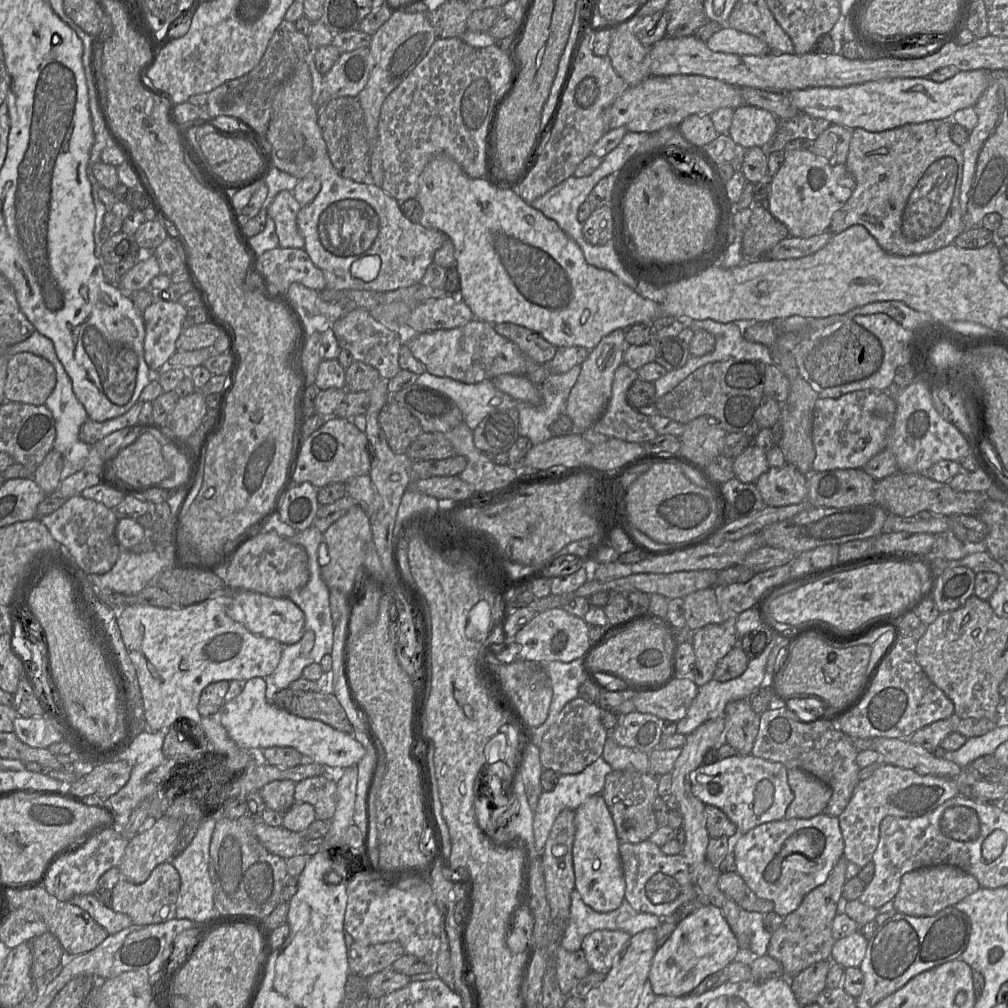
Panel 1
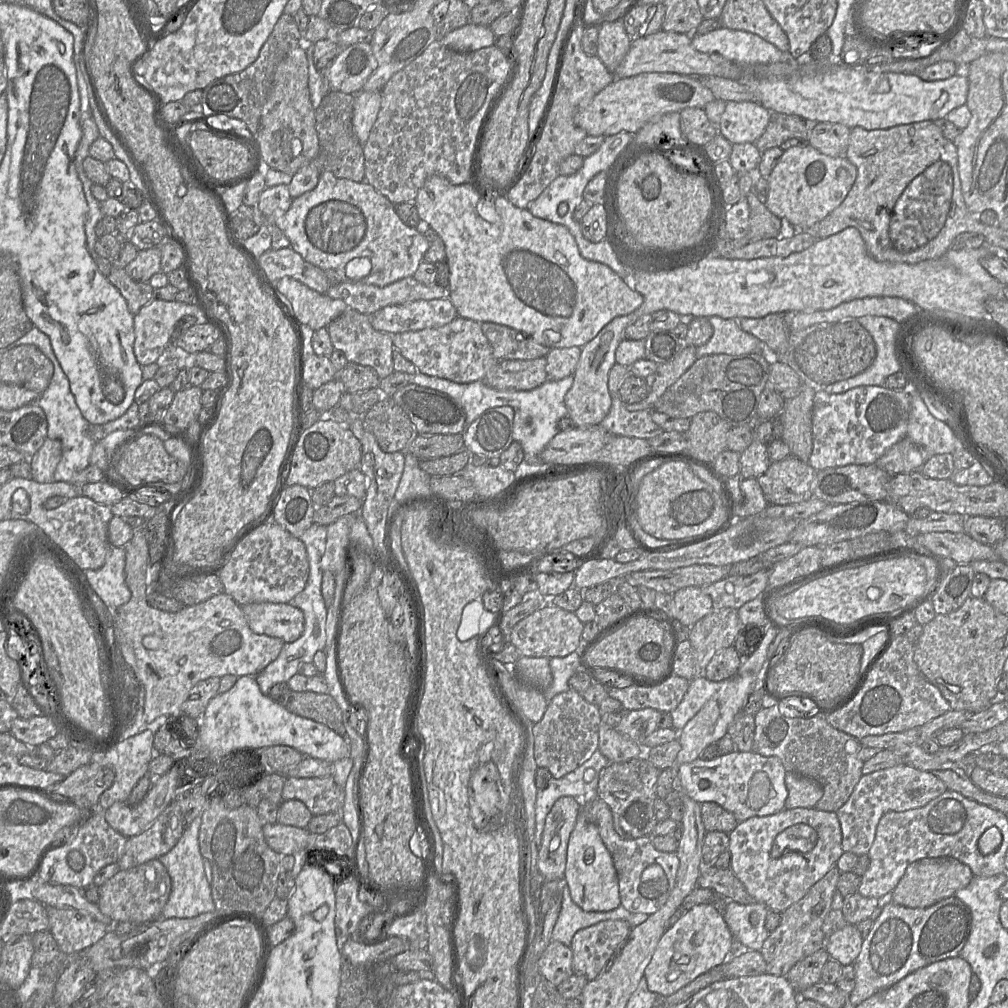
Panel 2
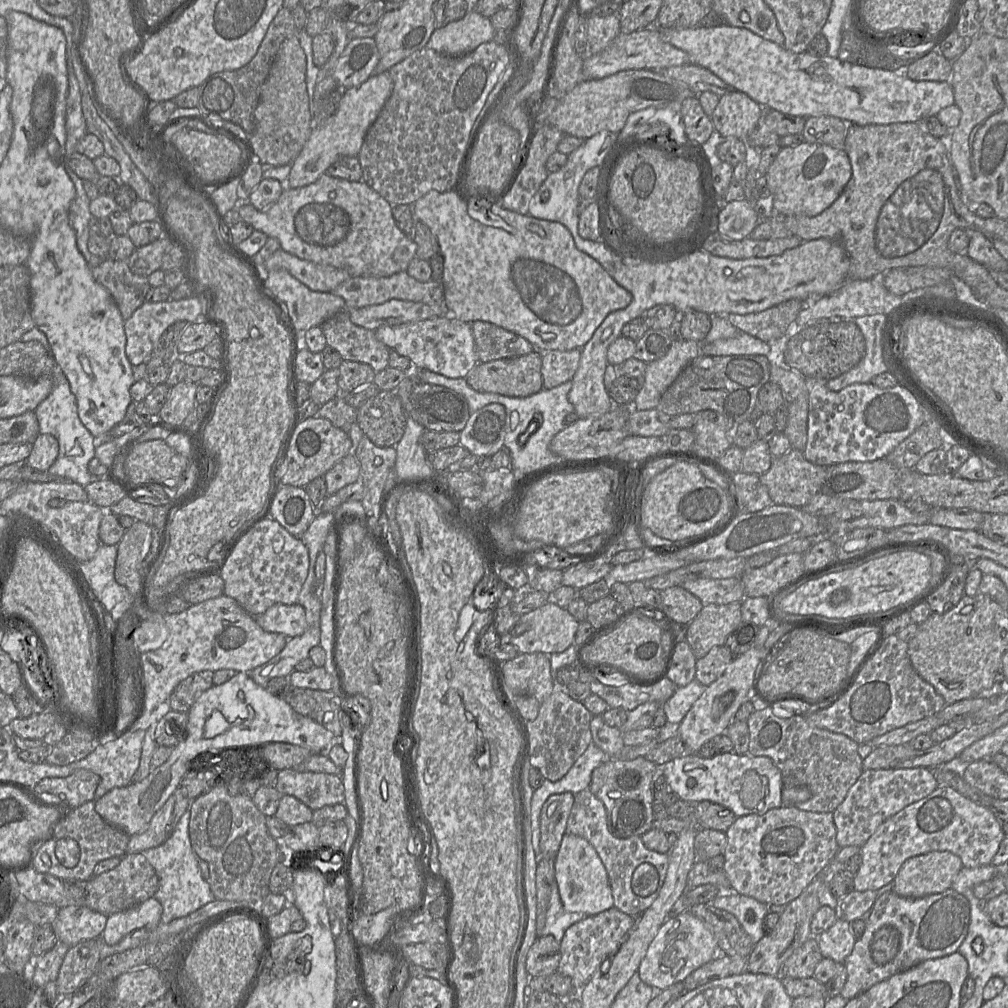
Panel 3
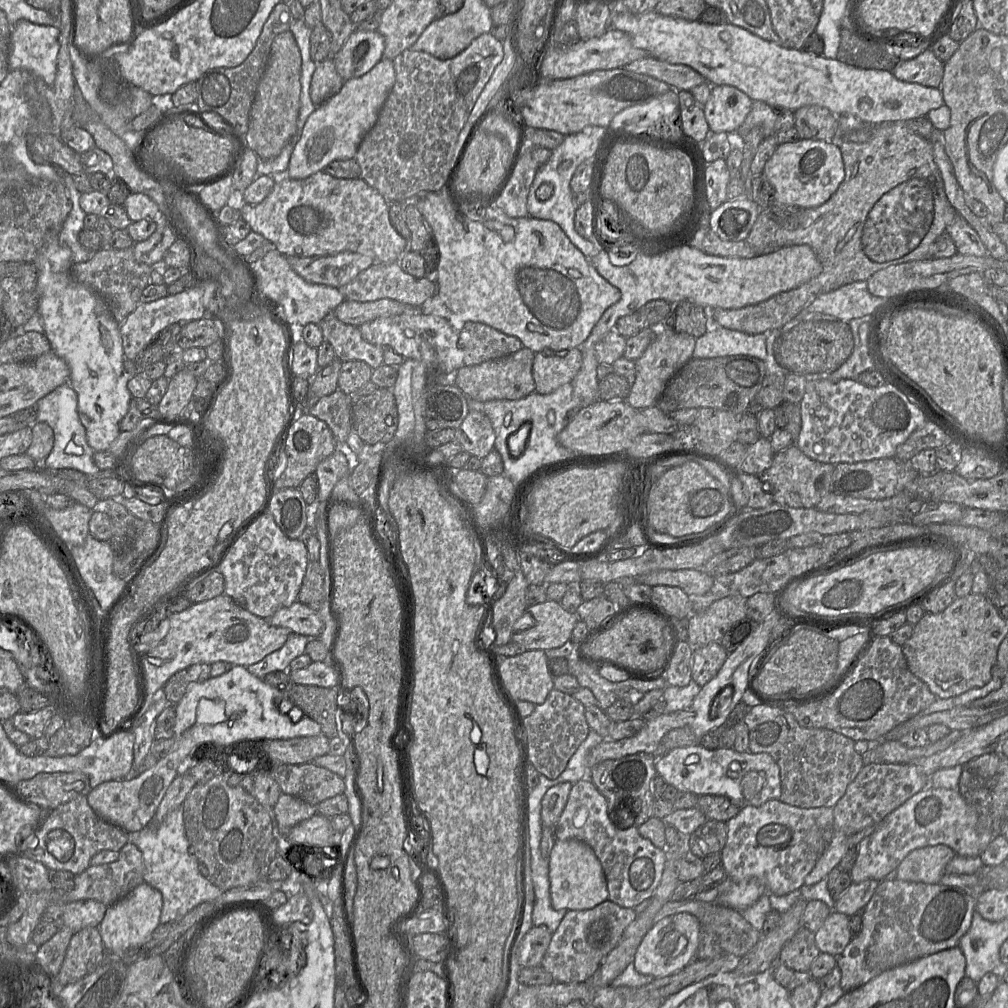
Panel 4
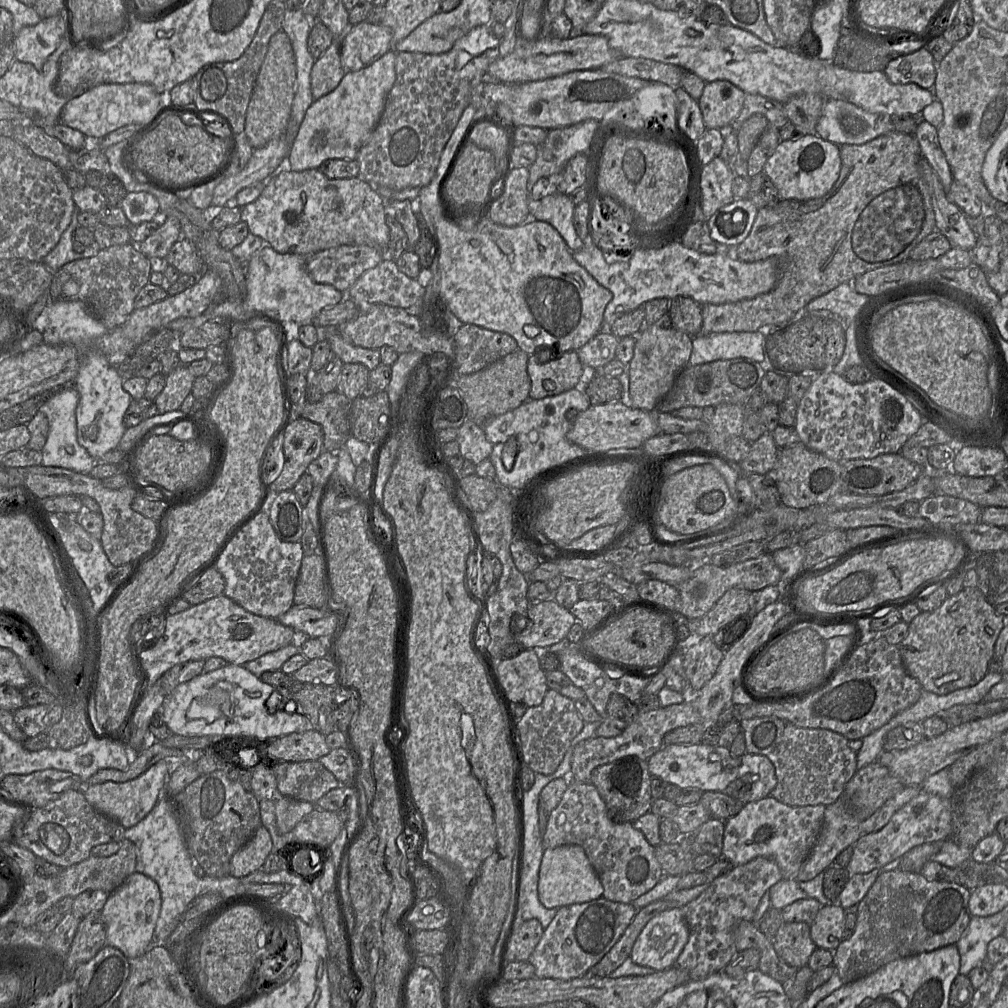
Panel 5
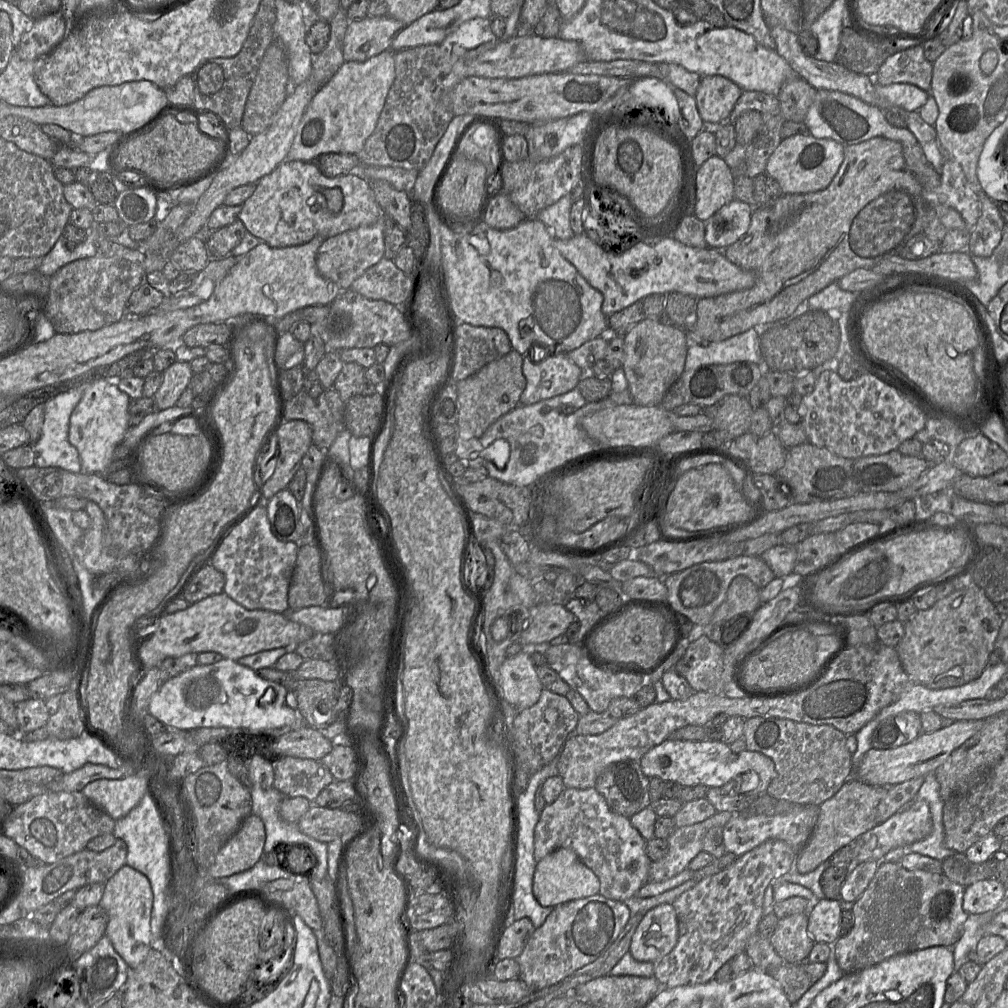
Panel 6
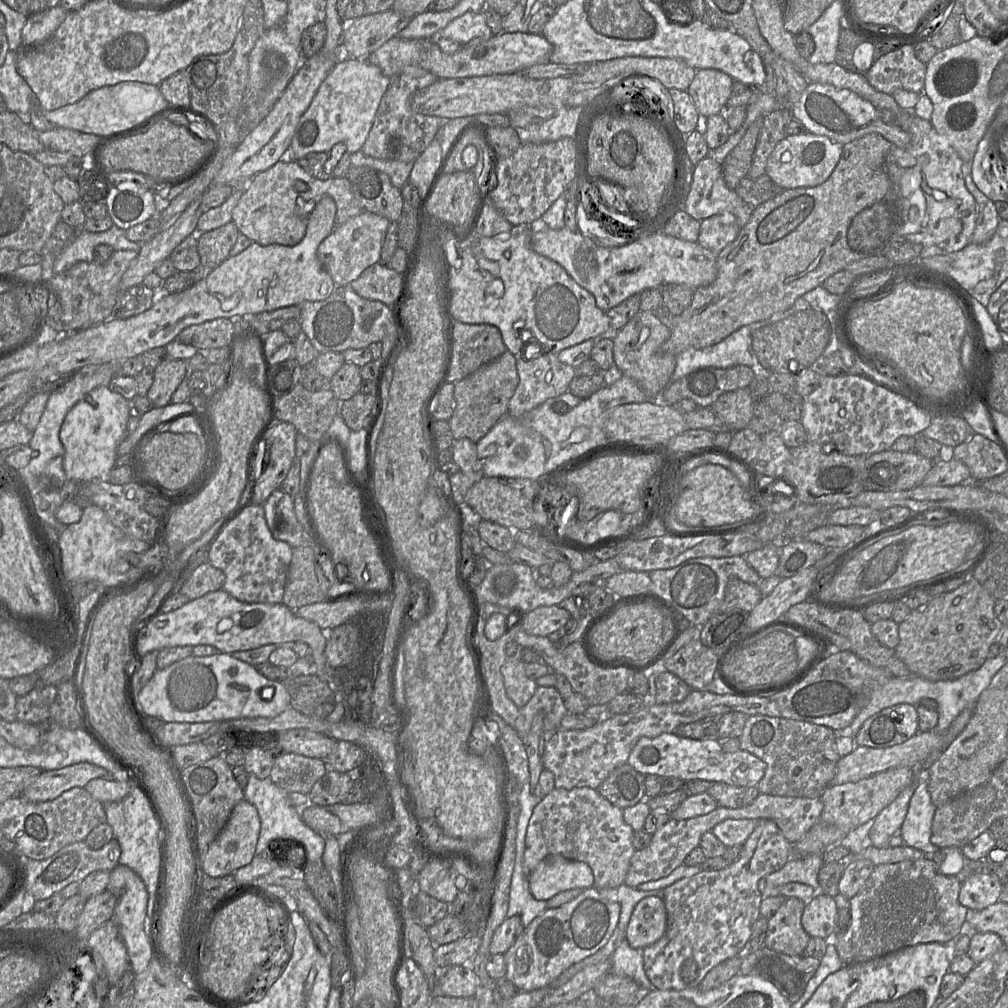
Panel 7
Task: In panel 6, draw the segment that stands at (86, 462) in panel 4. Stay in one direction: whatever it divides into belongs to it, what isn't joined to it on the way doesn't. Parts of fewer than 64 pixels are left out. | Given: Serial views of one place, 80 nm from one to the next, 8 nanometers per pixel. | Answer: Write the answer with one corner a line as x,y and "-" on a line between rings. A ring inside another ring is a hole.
85,383
63,391
45,402
45,415
39,439
31,444
36,453
34,466
60,467
70,472
81,472
77,449
68,440
69,418
83,395

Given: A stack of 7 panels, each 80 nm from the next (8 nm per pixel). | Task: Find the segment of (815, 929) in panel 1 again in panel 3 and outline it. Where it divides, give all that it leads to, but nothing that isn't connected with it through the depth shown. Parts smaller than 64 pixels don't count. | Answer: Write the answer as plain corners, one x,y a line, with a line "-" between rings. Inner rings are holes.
816,877
796,899
785,907
776,927
770,933
765,934
749,954
749,973
781,976
781,968
784,962
797,948
812,937
810,925
813,916
822,907
818,899
818,890
824,883
821,878

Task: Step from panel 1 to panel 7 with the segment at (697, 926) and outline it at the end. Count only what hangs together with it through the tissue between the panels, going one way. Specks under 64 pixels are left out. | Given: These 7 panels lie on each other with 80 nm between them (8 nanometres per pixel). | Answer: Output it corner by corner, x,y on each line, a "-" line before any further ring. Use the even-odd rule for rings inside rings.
646,896
635,906
626,928
631,947
643,950
661,939
667,930
667,910
659,896

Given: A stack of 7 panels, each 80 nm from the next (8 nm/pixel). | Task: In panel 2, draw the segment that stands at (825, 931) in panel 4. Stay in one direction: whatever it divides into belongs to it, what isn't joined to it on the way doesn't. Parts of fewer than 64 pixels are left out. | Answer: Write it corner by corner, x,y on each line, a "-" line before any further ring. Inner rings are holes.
847,924
826,938
825,950
830,959
843,966
852,965
861,951
863,940
856,926

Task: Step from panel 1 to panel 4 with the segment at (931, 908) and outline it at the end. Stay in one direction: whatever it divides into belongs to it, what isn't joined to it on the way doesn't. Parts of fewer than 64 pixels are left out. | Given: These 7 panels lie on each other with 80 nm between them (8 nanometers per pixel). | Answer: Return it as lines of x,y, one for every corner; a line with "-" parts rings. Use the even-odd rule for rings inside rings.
946,845
915,849
903,859
893,876
908,882
938,884
955,855

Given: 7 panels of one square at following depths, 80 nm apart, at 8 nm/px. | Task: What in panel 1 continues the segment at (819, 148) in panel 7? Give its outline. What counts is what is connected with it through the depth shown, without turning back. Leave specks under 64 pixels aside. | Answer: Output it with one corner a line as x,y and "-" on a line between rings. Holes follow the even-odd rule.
792,150
786,153
780,169
769,180
768,210
788,229
791,236
808,238
829,229
832,217
850,198
855,180
845,164
832,165
826,159
808,150

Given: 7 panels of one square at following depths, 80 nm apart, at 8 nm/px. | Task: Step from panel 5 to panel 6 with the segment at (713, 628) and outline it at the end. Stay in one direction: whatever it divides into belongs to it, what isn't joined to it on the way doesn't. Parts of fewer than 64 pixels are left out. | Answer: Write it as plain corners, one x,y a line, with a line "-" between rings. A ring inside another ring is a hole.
735,577
727,590
726,598
715,610
711,625
724,622
739,614
752,614
761,605
760,589
747,577

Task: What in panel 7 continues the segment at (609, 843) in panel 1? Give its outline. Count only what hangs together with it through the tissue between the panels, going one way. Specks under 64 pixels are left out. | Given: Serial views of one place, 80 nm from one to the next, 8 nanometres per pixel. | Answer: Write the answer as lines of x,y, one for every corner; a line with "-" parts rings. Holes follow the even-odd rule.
552,855
542,860
530,873
529,886
537,900
549,900
566,890
595,887
595,878
588,864

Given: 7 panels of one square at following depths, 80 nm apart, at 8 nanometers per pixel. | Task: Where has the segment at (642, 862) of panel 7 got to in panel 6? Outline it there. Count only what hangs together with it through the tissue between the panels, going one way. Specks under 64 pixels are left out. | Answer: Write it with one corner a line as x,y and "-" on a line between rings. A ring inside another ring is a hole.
717,812
702,822
676,827
666,839
669,847
667,855
652,861
648,882
662,882
687,869
688,864
702,851
705,834
712,828
724,827
734,816
739,815
741,813

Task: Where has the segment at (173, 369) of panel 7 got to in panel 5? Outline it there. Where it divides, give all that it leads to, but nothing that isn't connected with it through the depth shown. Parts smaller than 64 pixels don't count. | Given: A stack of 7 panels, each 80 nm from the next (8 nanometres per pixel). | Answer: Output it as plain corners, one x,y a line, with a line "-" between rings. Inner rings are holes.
181,365
166,376
165,386
153,400
158,413
166,413
180,409
184,399
191,392
195,376
188,365

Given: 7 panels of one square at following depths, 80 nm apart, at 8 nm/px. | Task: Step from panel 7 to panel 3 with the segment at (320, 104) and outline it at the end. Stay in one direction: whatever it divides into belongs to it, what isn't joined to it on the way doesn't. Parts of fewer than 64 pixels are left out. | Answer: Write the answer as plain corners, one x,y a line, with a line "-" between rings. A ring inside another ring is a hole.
388,72
373,74
361,85
343,90
336,112
314,128
298,157
291,164
288,187
300,188
317,181
329,166
343,157
357,156
364,138
389,99
393,83

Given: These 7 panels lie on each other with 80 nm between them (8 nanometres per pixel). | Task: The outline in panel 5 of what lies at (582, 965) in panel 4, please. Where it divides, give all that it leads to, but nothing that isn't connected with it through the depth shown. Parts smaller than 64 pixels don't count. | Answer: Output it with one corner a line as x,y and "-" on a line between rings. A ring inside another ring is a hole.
604,897
558,908
528,959
535,968
535,977
569,980
585,976
616,944
636,912
632,903
614,902

